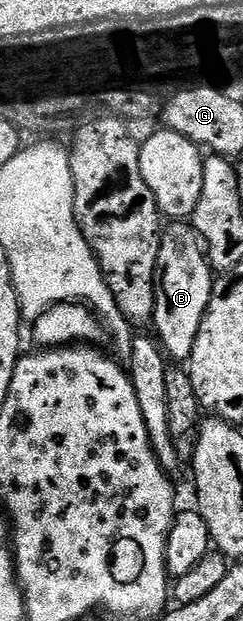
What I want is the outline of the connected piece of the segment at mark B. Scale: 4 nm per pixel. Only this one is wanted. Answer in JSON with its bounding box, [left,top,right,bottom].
[153,219,215,363]

